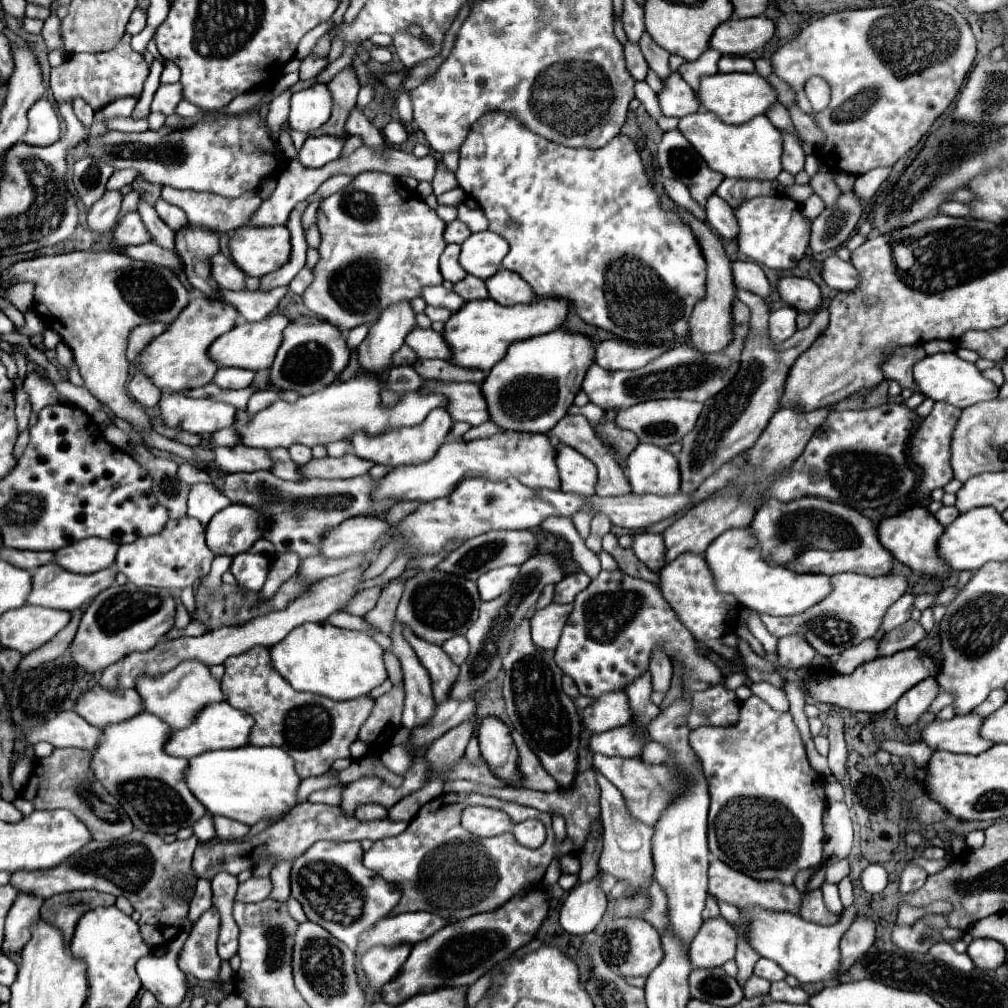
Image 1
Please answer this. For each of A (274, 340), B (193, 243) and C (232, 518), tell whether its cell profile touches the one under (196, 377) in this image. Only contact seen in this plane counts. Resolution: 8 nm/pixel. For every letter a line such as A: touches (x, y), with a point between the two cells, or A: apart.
A: touches (215, 340)
B: touches (207, 296)
C: apart

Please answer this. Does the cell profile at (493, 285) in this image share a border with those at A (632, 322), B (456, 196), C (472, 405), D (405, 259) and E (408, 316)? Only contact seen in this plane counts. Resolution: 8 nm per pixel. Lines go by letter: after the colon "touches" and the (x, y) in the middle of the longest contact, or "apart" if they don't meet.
A: touches (522, 278)
B: apart
C: apart
D: apart
E: apart

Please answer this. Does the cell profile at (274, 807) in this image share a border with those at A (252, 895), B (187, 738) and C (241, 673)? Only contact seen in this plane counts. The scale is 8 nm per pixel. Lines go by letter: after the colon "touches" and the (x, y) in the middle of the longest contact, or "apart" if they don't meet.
A: apart
B: touches (218, 749)
C: touches (281, 749)

